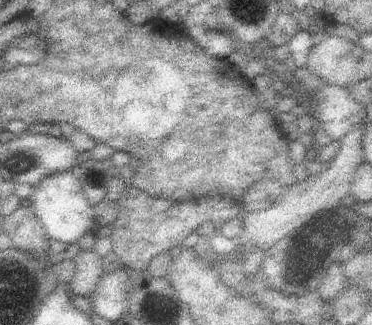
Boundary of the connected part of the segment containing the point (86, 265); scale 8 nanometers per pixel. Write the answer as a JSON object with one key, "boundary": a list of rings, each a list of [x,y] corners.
{"boundary":[[[94,249],[81,250],[79,256],[73,260],[73,264],[75,264],[73,276],[68,282],[70,290],[74,294],[89,298],[89,292],[93,292],[95,284],[103,276],[104,271],[101,267],[101,257]]]}

